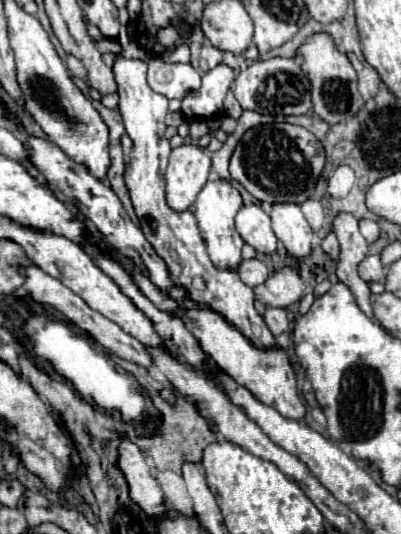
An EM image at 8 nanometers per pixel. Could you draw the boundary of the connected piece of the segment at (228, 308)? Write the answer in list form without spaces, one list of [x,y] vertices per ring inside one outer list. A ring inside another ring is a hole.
[[[113,39],[97,41],[97,49],[101,53],[113,53],[113,75],[119,87],[119,111],[123,115],[123,123],[127,135],[133,139],[133,153],[129,159],[129,167],[125,171],[125,183],[131,193],[131,201],[135,213],[141,223],[141,231],[147,241],[153,245],[157,255],[167,263],[173,281],[189,291],[189,297],[201,303],[203,307],[211,307],[221,313],[229,323],[233,323],[251,343],[257,347],[273,347],[275,337],[265,325],[263,317],[257,315],[253,307],[253,291],[241,283],[239,275],[229,269],[215,269],[209,261],[205,243],[201,239],[197,221],[193,211],[173,211],[165,203],[165,167],[171,153],[169,141],[163,137],[165,133],[165,115],[169,99],[165,95],[155,93],[147,83],[147,63],[139,59],[125,59],[121,55],[121,45]]]

